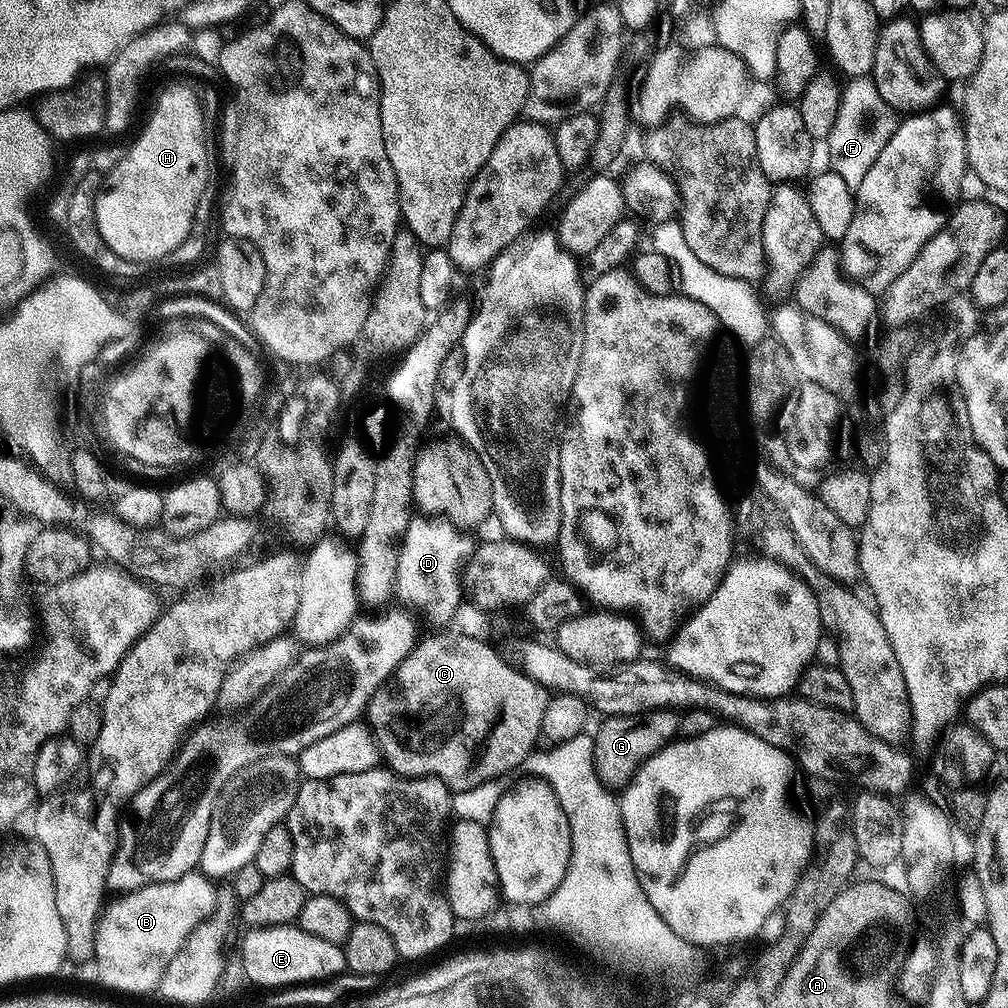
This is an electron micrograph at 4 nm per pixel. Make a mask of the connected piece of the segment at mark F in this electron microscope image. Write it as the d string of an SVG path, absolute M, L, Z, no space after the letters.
M869 75L849 79L843 85L839 97L839 108L835 114L834 124L827 129L825 135L827 167L838 174L846 186L856 189L878 158L878 154L882 152L882 147L886 146L886 142L893 136L899 119L896 110L889 107L878 93L878 88L874 86Z

